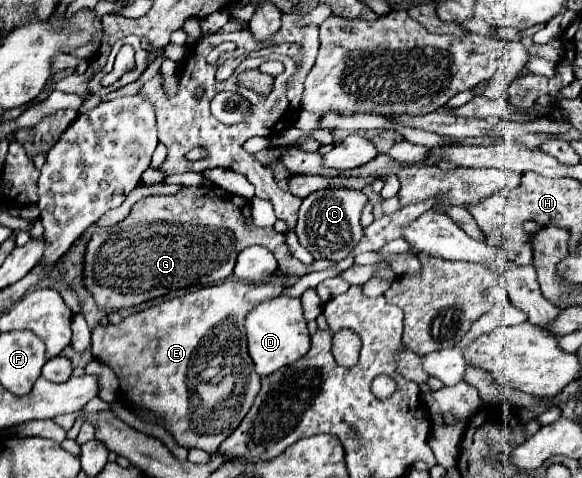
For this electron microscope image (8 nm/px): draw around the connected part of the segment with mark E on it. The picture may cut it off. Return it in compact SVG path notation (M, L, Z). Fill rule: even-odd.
M278 269L270 283L240 283L228 279L220 285L202 287L132 313L118 325L96 325L92 331L92 355L118 375L120 393L130 405L134 403L134 407L150 409L164 417L164 427L174 435L178 445L200 447L214 453L240 425L260 391L260 377L248 355L244 319L258 303L280 295L280 275L282 271ZM226 371L232 373L230 395L220 395L218 403L204 403L198 397L198 385L214 381Z

